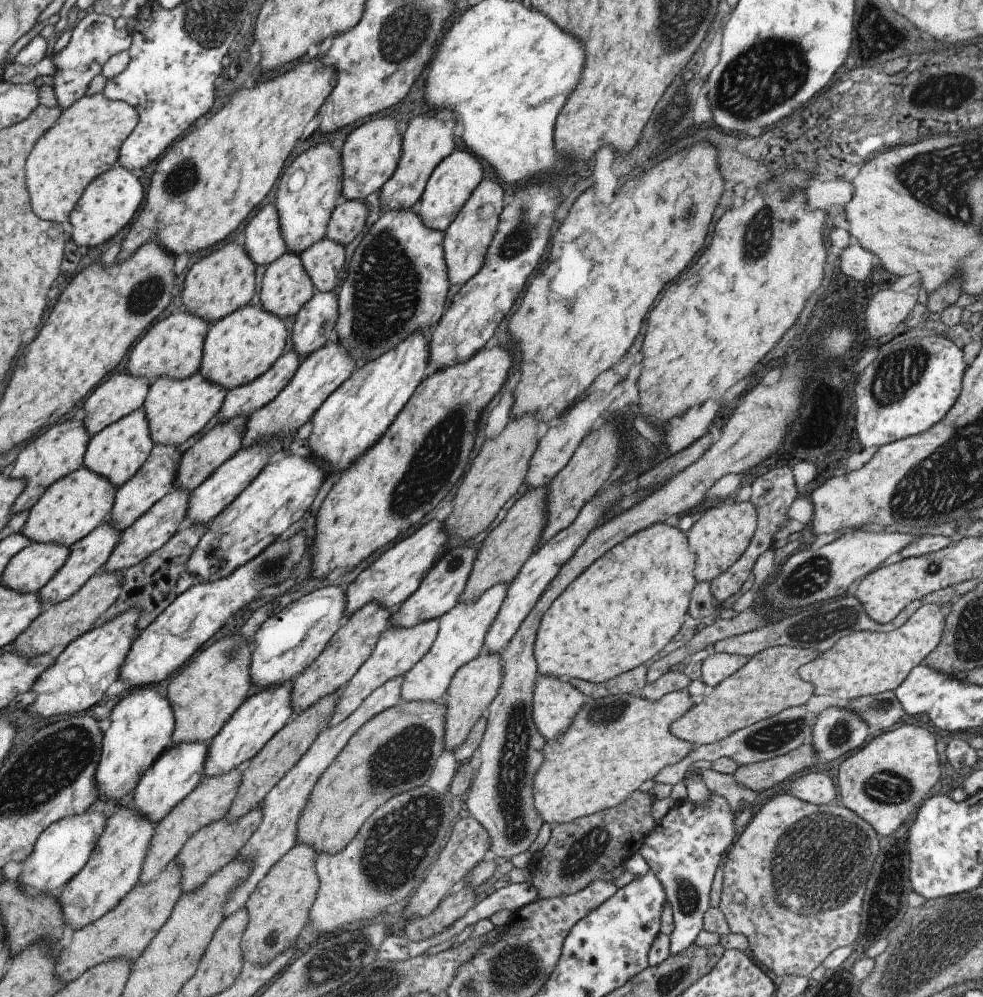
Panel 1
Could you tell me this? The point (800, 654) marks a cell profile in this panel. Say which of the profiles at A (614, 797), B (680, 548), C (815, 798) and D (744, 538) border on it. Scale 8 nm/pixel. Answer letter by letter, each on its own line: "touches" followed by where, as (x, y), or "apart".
A: touches (678, 737)
B: apart
C: apart
D: apart

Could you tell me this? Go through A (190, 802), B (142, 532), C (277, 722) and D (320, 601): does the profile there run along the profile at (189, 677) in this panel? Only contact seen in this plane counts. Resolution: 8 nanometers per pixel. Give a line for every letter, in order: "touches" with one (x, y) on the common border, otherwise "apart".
A: apart
B: apart
C: touches (229, 717)
D: touches (249, 675)

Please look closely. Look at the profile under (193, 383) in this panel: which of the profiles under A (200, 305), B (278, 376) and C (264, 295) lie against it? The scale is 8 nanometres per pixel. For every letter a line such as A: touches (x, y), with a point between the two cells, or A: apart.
A: apart
B: touches (222, 401)
C: apart

